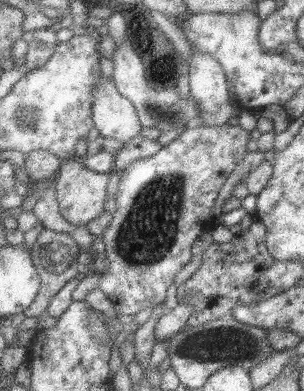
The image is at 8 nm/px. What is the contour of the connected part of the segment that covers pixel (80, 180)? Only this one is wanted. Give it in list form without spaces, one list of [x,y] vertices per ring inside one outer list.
[[[84,158],[70,159],[62,164],[58,182],[55,188],[58,190],[58,200],[63,217],[75,226],[88,226],[91,221],[105,213],[105,203],[108,198],[108,185],[111,173],[97,173],[86,166]]]

